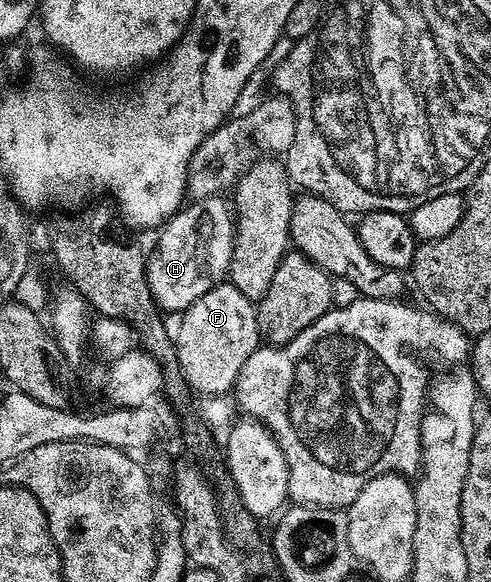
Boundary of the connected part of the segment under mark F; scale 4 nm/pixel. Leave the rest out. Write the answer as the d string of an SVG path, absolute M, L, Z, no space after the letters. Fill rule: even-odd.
M222 281L200 299L193 301L190 307L182 312L181 318L183 320L180 321L179 328L174 328L173 338L183 380L192 392L200 391L200 396L226 396L234 388L241 365L249 361L249 357L261 343L256 304L247 299L245 293L241 293L241 289L237 289L231 282Z

